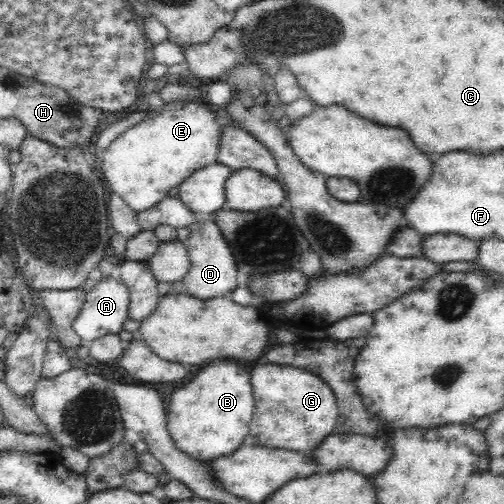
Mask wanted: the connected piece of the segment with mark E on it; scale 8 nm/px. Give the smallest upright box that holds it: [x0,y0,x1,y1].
[99,101,222,213]

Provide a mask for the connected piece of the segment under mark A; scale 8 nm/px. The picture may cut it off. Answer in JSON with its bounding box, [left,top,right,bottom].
[73,278,129,343]

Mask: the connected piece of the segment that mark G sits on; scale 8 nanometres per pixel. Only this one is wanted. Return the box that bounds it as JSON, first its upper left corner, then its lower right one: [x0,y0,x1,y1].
[249,364,339,454]

